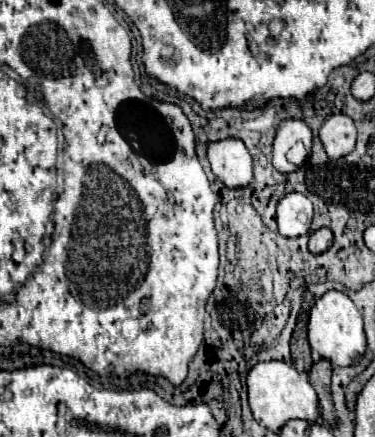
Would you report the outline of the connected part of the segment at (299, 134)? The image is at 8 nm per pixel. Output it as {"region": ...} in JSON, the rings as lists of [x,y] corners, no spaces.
{"region":[[[283,120],[275,142],[273,142],[273,168],[281,174],[289,174],[295,172],[297,166],[293,166],[285,154],[287,150],[295,144],[295,142],[303,142],[305,148],[311,152],[311,130],[307,128],[307,124],[303,120]]]}

